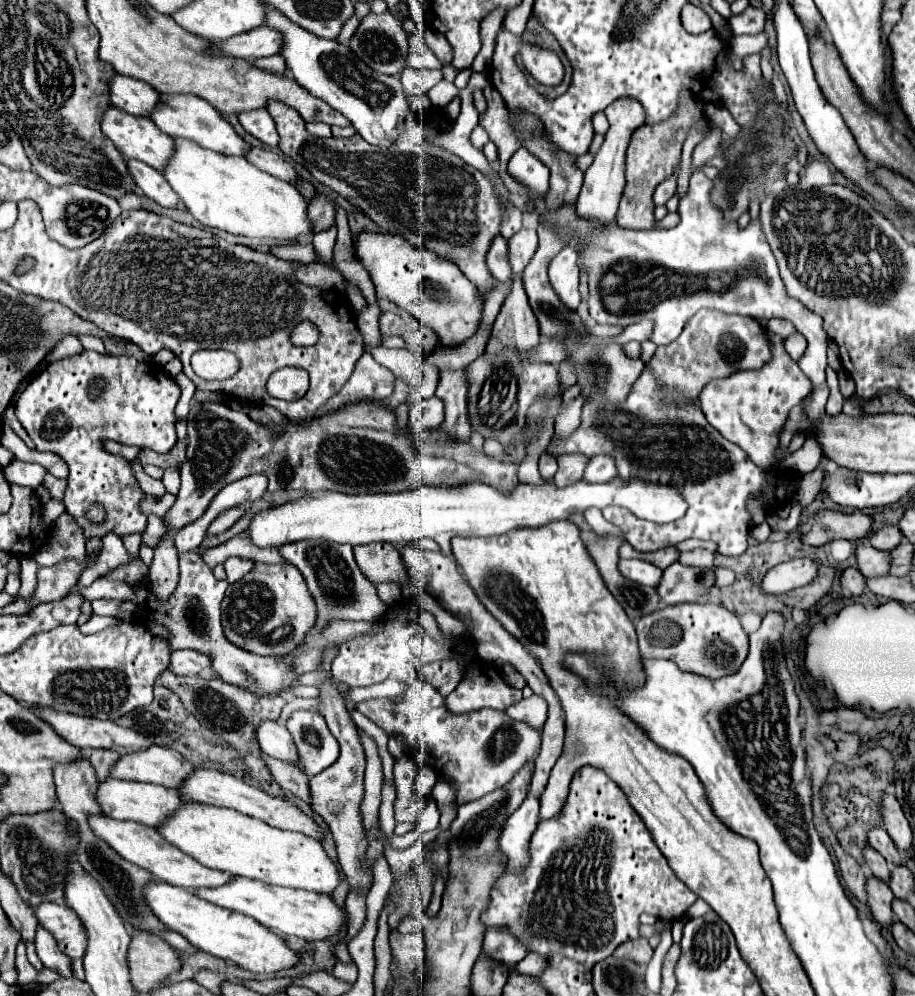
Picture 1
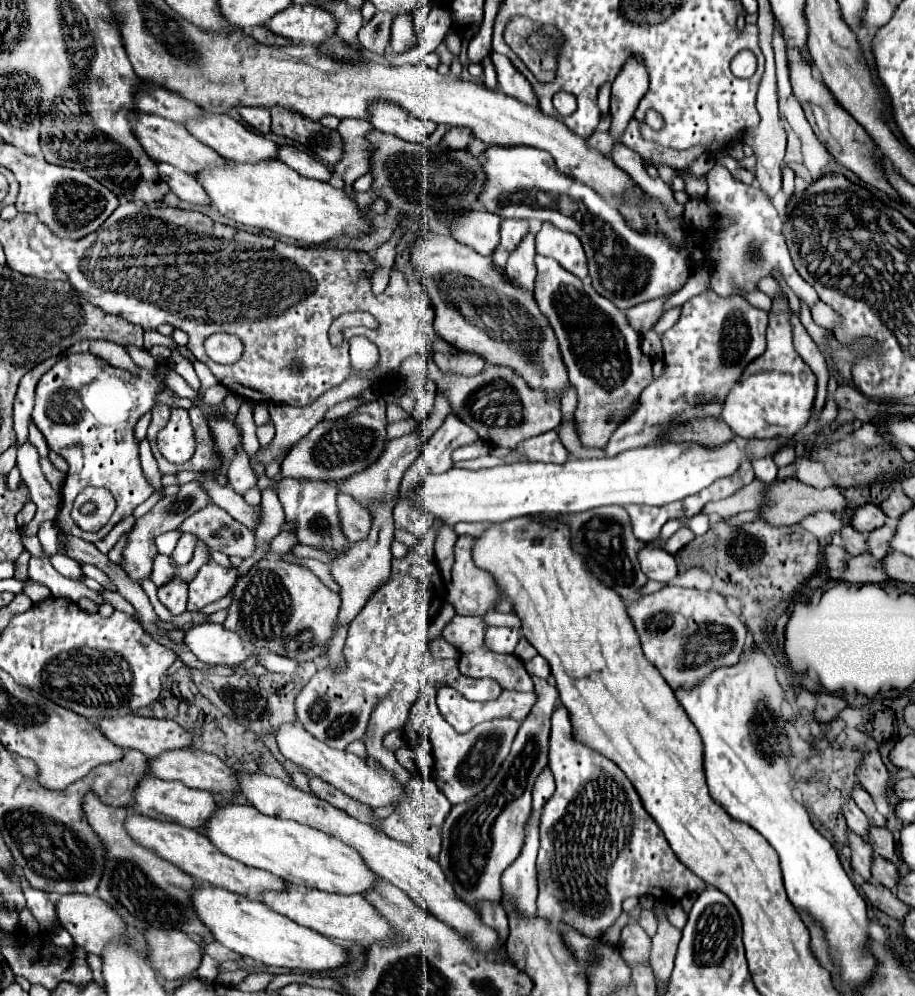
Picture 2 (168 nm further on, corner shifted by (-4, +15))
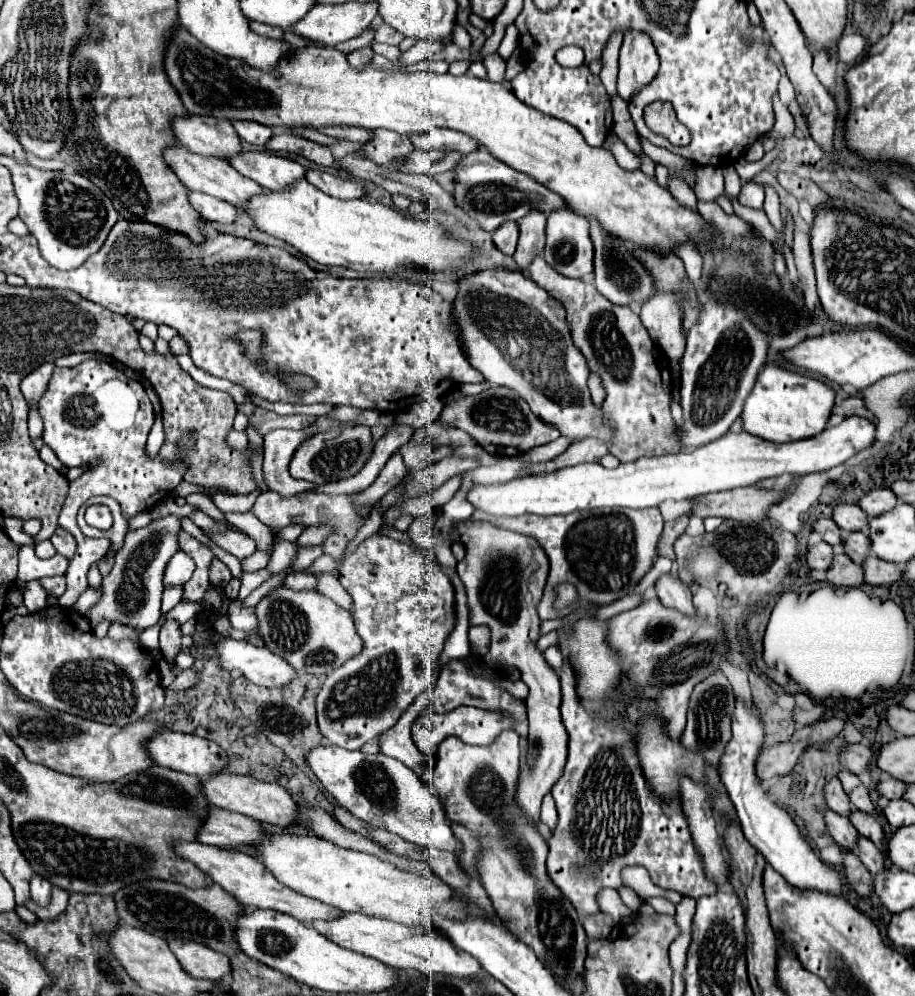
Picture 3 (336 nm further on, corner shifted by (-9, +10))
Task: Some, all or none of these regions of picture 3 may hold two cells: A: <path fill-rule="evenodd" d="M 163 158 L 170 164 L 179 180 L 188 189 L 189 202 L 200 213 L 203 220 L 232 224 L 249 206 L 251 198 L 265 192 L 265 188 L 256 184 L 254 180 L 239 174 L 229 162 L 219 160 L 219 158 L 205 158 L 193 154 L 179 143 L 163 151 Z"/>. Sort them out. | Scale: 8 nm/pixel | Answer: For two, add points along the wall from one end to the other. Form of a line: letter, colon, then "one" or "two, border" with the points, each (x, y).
A: two, border (188, 189), (202, 191), (227, 201), (241, 212)

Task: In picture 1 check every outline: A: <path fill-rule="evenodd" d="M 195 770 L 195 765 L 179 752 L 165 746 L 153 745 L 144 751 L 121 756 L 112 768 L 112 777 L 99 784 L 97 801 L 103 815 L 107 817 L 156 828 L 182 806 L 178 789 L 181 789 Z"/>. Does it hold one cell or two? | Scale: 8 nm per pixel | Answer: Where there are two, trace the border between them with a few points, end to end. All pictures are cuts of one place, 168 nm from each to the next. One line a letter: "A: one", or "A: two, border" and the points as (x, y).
A: two, border (111, 777), (155, 783), (177, 789)

